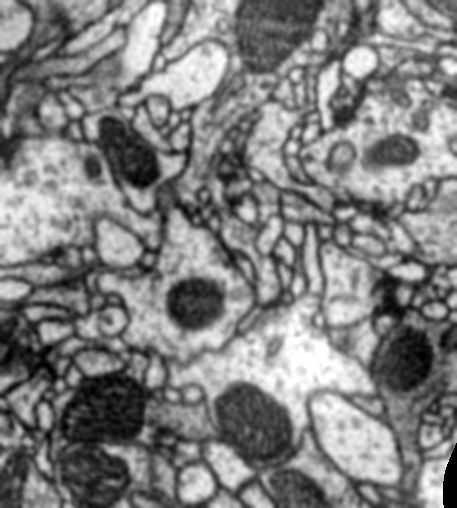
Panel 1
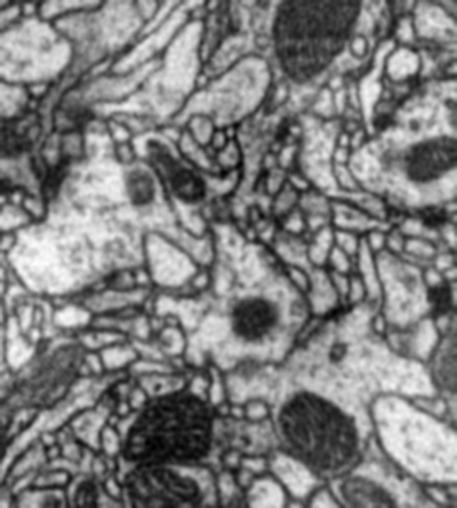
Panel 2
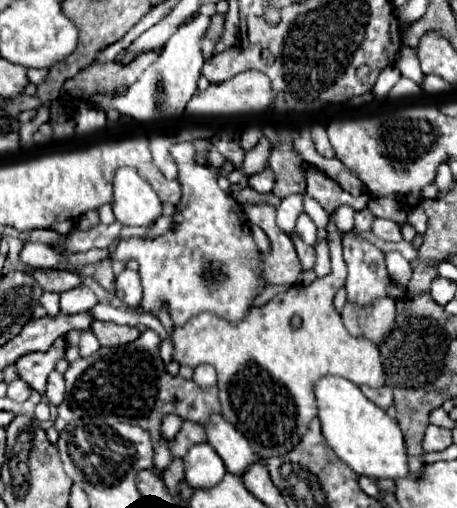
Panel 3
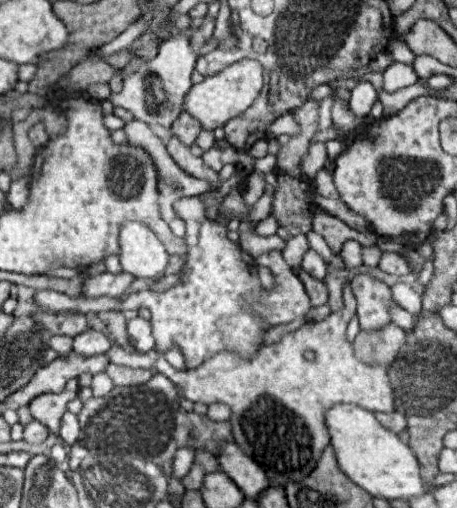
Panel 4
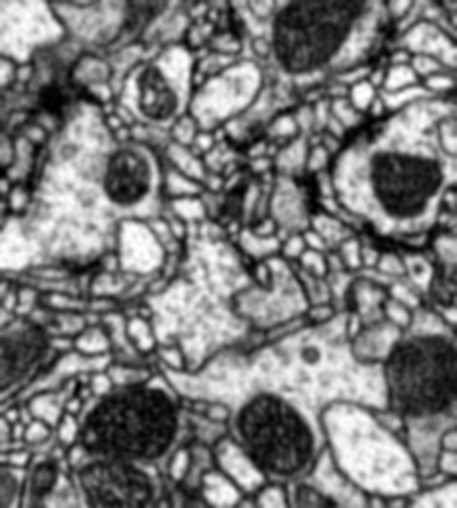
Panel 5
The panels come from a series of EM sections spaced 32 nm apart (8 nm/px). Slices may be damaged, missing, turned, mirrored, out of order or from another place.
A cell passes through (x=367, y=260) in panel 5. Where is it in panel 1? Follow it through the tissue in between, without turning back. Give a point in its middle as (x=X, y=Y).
(x=343, y=236)

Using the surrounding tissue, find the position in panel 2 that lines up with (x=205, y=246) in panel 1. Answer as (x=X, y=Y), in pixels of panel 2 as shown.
(x=260, y=260)

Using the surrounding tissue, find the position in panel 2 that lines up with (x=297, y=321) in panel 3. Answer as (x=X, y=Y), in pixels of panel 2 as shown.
(x=341, y=347)

